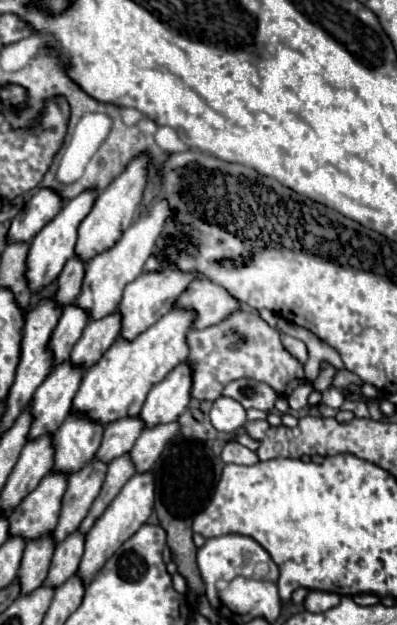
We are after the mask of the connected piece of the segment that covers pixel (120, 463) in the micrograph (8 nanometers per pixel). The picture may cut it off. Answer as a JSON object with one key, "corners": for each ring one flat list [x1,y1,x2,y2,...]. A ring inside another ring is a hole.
{"corners":[[126,452,126,456,120,456,120,458,114,458,110,464,108,464,108,472,106,472,106,480,104,480,104,486,98,494,98,498,94,500,88,516,84,518,84,522,80,524,80,530,82,532,88,532,94,524,94,520,98,520,102,516,102,512,108,508,108,504,116,498,116,494,122,490,122,486,136,474,136,468,134,468,134,462,130,460,130,454]]}

